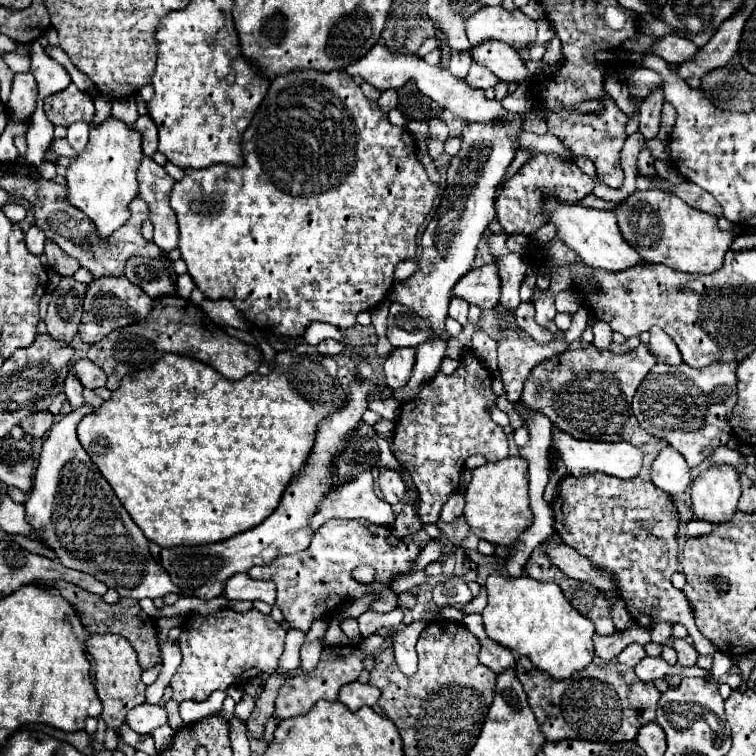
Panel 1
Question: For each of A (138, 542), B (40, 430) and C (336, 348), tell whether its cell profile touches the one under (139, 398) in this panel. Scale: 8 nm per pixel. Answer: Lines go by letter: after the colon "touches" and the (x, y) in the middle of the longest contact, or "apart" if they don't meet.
A: touches (107, 480)
B: apart
C: touches (322, 354)

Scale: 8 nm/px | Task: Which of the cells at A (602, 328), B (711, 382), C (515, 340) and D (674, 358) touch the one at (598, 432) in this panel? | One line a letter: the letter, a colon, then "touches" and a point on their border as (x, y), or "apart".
A: touches (598, 348)
B: touches (635, 415)
C: touches (536, 366)
D: touches (651, 352)

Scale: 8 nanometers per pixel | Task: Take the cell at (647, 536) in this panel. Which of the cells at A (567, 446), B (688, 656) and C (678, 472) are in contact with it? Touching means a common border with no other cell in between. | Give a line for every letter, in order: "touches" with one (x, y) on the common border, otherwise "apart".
A: touches (605, 474)
B: touches (695, 649)
C: touches (660, 488)

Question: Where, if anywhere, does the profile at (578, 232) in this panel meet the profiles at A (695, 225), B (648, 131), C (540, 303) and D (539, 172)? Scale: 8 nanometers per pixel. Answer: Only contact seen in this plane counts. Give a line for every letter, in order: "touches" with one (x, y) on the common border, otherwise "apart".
A: touches (625, 238)
B: apart
C: apart
D: touches (557, 200)

